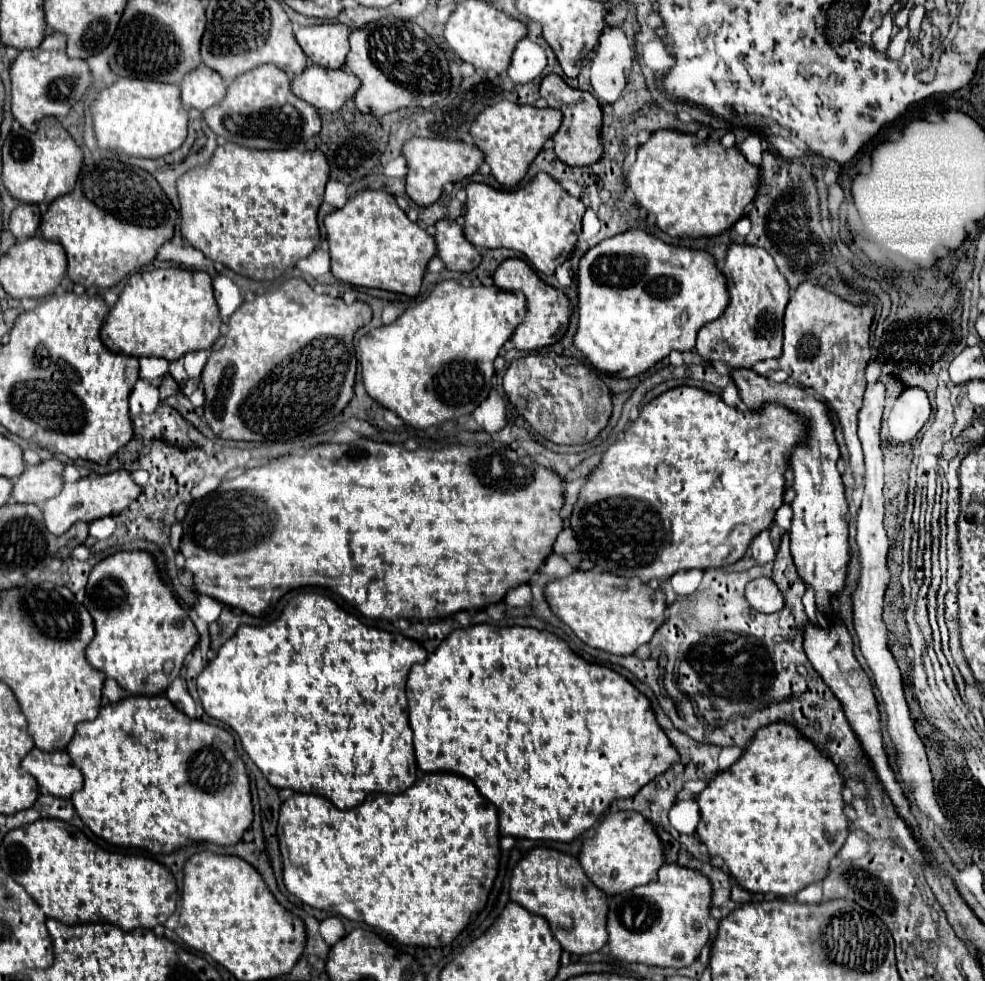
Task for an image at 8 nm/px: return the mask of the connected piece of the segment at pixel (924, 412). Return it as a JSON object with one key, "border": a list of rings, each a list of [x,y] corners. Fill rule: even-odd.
{"border":[[[907,388],[897,402],[893,404],[887,426],[895,440],[907,442],[917,436],[917,432],[923,428],[923,424],[929,420],[931,404],[921,388]]]}

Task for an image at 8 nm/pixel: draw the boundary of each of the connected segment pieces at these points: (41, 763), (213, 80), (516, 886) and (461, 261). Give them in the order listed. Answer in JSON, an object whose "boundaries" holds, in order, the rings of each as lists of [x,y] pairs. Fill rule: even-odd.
{"boundaries":[[[[33,748],[21,766],[37,780],[39,788],[57,798],[69,798],[83,786],[83,776],[65,752],[45,752]]],[[[203,64],[197,66],[195,70],[191,70],[189,74],[185,74],[179,88],[181,88],[183,106],[197,108],[201,112],[207,110],[209,106],[215,106],[217,102],[221,102],[221,98],[225,96],[225,90],[227,90],[221,76]]],[[[545,846],[533,848],[511,872],[509,898],[531,914],[543,916],[549,922],[555,940],[569,954],[591,954],[601,950],[607,942],[607,896],[589,882],[579,860],[573,856]]],[[[439,220],[435,224],[437,256],[443,260],[447,270],[469,272],[481,262],[481,254],[463,236],[463,228],[455,220]]]]}

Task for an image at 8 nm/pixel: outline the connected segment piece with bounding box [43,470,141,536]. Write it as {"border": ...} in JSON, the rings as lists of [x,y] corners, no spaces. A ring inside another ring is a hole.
{"border":[[[117,470],[99,478],[81,478],[73,484],[65,484],[63,490],[49,498],[43,506],[43,516],[45,516],[45,526],[51,534],[61,536],[67,532],[75,522],[93,522],[101,516],[117,516],[123,508],[127,508],[137,496],[141,494],[141,488],[131,480],[127,470]]]}

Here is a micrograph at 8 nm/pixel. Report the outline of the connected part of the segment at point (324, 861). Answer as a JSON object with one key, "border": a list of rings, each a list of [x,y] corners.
{"border":[[[421,774],[417,782],[401,792],[401,794],[373,794],[365,798],[363,804],[351,810],[339,810],[323,796],[313,794],[299,794],[295,792],[289,800],[283,802],[279,812],[279,850],[285,862],[283,868],[283,882],[287,890],[297,896],[303,904],[309,904],[317,910],[333,910],[347,920],[365,922],[371,928],[379,928],[391,934],[399,944],[407,946],[447,946],[455,940],[455,936],[469,924],[471,916],[483,910],[493,880],[497,876],[499,866],[499,830],[497,830],[497,808],[483,798],[469,778],[457,774]]]}

